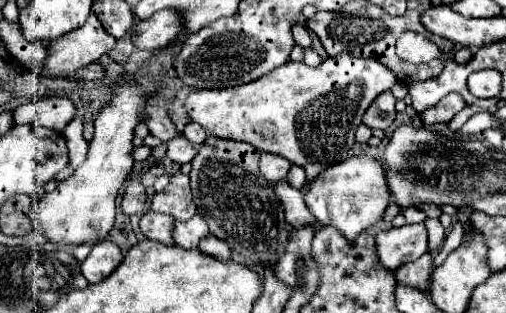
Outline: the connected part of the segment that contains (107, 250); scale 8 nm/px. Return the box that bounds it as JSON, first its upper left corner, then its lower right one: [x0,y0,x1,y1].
[82,241,124,283]

